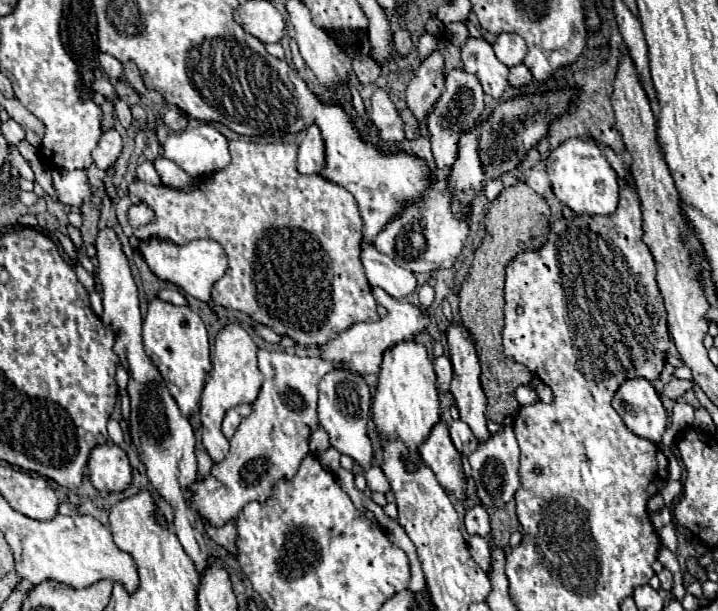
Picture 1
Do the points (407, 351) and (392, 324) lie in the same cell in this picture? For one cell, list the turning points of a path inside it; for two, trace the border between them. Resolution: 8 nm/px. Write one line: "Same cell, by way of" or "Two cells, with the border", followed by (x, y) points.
Two cells, with the border (379, 375), (384, 352), (402, 342), (415, 339)

